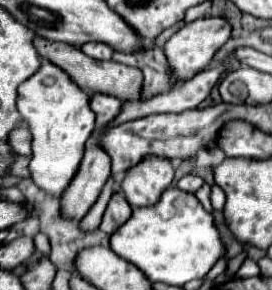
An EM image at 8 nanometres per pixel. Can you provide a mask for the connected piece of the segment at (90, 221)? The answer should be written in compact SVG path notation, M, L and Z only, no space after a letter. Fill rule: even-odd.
M111 176L109 182L105 184L101 196L97 198L97 202L91 206L91 210L89 210L89 212L85 214L85 218L81 220L81 230L85 230L85 232L93 232L93 230L99 228L101 218L103 218L103 212L105 212L105 206L107 206L107 202L109 202L109 198L113 196L113 184L115 184L115 178Z

